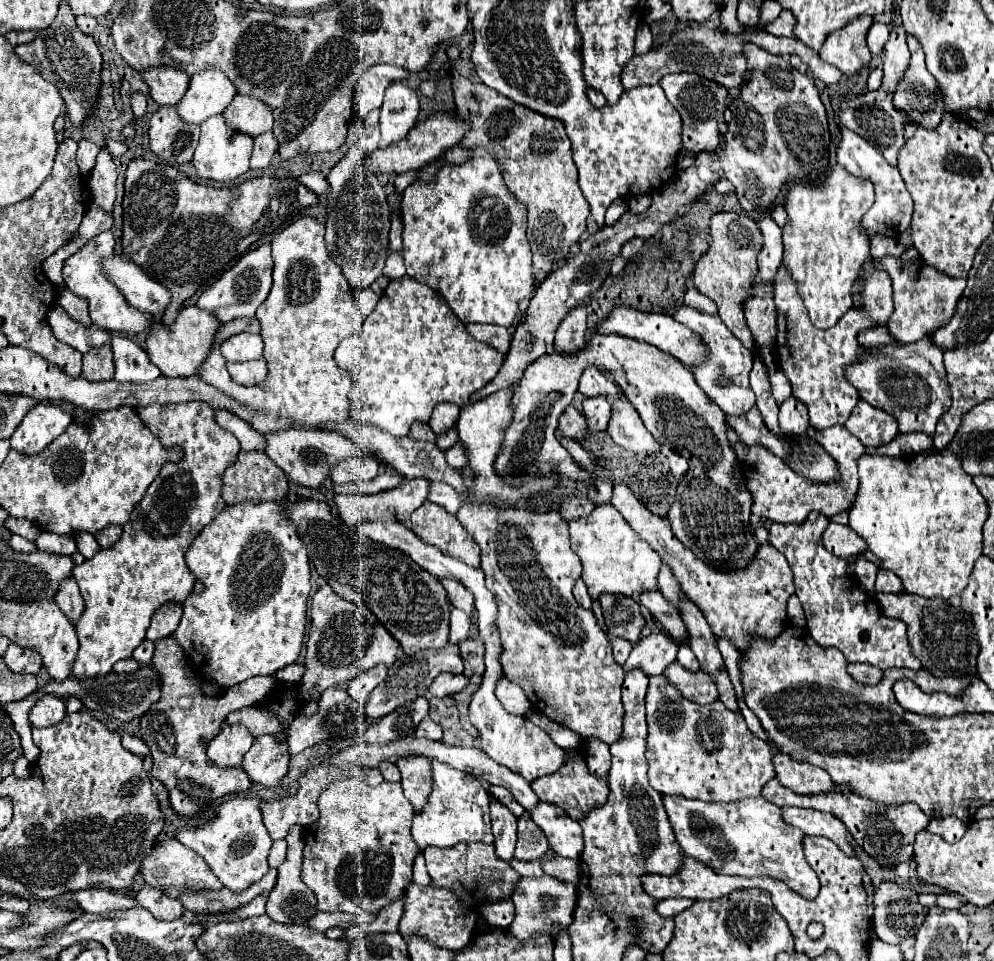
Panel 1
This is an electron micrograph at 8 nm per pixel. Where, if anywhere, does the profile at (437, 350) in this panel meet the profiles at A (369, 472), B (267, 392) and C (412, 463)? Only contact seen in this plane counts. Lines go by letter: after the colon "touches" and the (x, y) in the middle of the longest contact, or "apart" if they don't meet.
A: apart
B: touches (344, 369)
C: touches (377, 427)

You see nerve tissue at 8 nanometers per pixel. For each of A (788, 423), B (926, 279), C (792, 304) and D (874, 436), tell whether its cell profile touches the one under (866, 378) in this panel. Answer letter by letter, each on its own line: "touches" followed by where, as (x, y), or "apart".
A: apart
B: touches (910, 343)
C: touches (850, 379)
D: touches (884, 410)

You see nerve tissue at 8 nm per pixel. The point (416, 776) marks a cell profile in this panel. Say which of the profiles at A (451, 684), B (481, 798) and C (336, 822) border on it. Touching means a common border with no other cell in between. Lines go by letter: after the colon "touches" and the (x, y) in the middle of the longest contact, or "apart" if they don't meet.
A: apart
B: touches (431, 788)
C: touches (407, 798)

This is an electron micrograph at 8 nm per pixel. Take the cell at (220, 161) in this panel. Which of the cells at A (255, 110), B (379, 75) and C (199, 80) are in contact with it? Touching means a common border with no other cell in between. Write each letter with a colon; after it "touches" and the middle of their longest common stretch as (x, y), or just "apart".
A: touches (233, 128)
B: apart
C: touches (209, 116)

